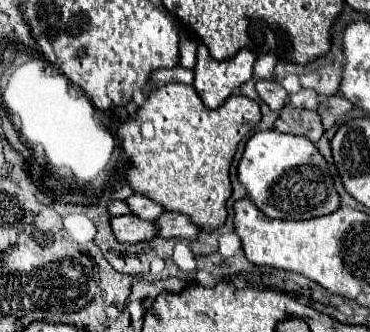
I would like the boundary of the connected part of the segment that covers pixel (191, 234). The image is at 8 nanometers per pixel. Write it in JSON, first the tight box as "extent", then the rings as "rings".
{"extent":[154,212,200,240],"rings":[[[162,212],[154,224],[158,226],[158,236],[162,238],[186,238],[196,240],[200,228],[196,228],[188,216],[178,212]]]}

